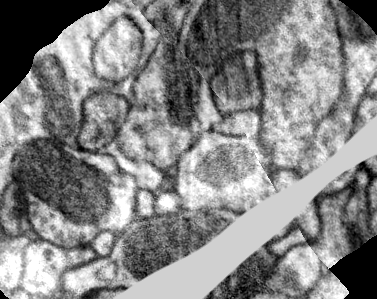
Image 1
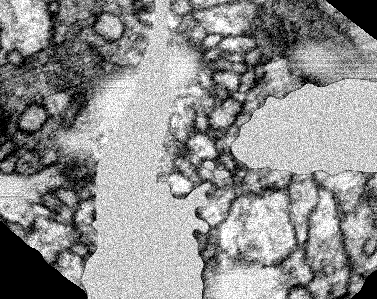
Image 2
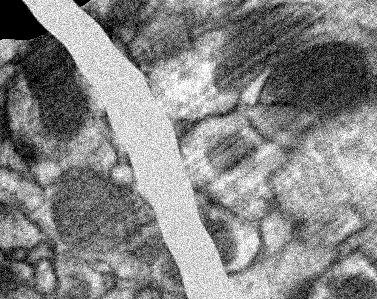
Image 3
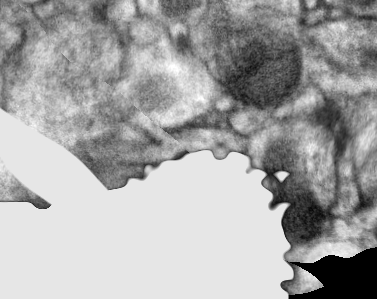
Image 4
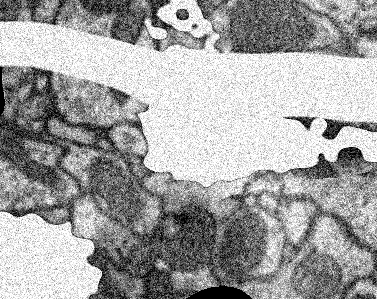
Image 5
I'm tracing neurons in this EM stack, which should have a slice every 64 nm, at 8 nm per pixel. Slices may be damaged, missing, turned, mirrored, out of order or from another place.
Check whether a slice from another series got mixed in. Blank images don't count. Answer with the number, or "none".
2

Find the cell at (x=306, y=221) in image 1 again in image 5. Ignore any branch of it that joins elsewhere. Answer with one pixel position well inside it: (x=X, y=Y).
(x=298, y=216)

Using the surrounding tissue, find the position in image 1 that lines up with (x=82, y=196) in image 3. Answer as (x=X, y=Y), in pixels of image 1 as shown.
(x=142, y=240)

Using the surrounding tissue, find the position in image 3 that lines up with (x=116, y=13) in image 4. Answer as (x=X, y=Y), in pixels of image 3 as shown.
(x=280, y=219)

